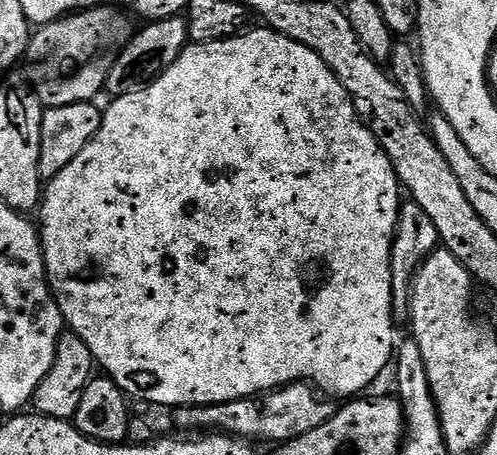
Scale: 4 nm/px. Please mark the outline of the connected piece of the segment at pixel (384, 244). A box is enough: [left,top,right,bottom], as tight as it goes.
[40,28,400,408]

